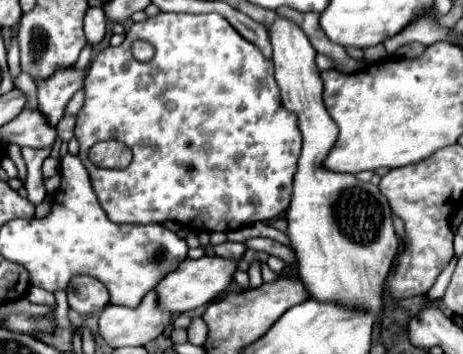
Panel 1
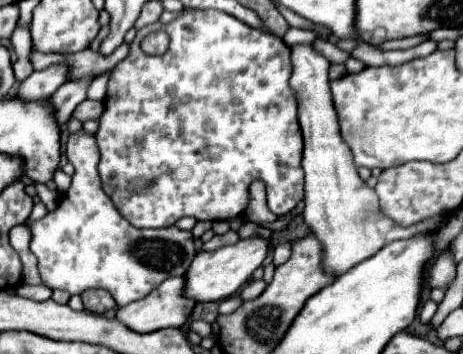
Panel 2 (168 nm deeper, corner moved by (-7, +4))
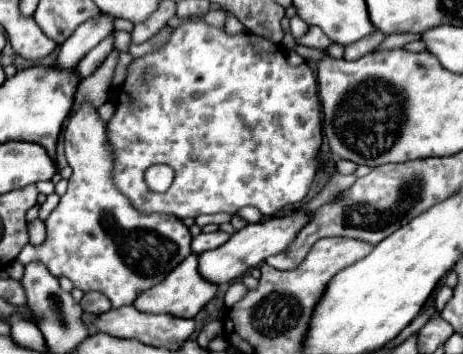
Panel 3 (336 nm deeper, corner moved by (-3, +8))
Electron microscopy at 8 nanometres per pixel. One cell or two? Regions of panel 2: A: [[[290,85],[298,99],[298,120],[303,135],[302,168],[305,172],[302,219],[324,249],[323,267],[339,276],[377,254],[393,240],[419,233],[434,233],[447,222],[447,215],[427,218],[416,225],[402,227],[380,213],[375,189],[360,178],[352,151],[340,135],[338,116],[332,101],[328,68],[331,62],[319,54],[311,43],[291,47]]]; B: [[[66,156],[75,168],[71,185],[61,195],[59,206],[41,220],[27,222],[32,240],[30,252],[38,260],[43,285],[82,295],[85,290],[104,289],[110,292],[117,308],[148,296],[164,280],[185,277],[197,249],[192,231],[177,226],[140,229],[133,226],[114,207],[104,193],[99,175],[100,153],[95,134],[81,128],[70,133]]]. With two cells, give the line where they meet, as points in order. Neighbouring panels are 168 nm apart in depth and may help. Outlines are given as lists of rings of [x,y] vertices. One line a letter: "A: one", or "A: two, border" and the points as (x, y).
A: one
B: one

